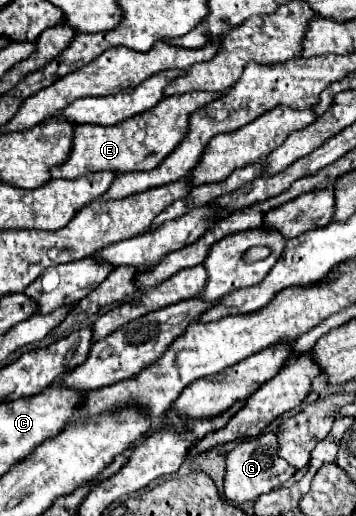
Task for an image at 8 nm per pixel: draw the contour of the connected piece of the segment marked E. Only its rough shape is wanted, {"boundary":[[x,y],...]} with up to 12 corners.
{"boundary":[[212,92],[162,98],[114,126],[74,128],[52,178],[156,168]]}

